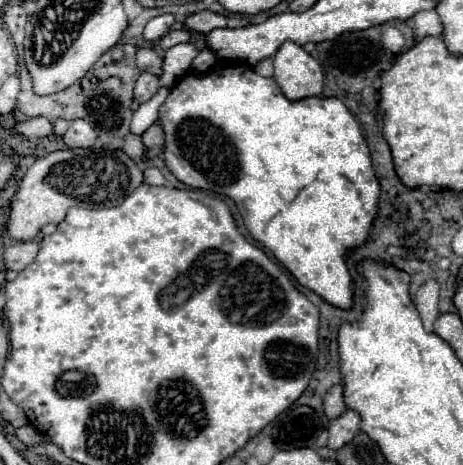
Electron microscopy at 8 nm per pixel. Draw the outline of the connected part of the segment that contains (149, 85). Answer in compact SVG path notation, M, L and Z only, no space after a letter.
M143 72L143 74L137 78L137 84L135 84L135 98L137 98L139 102L147 102L147 100L155 94L157 82L159 82L157 76Z

